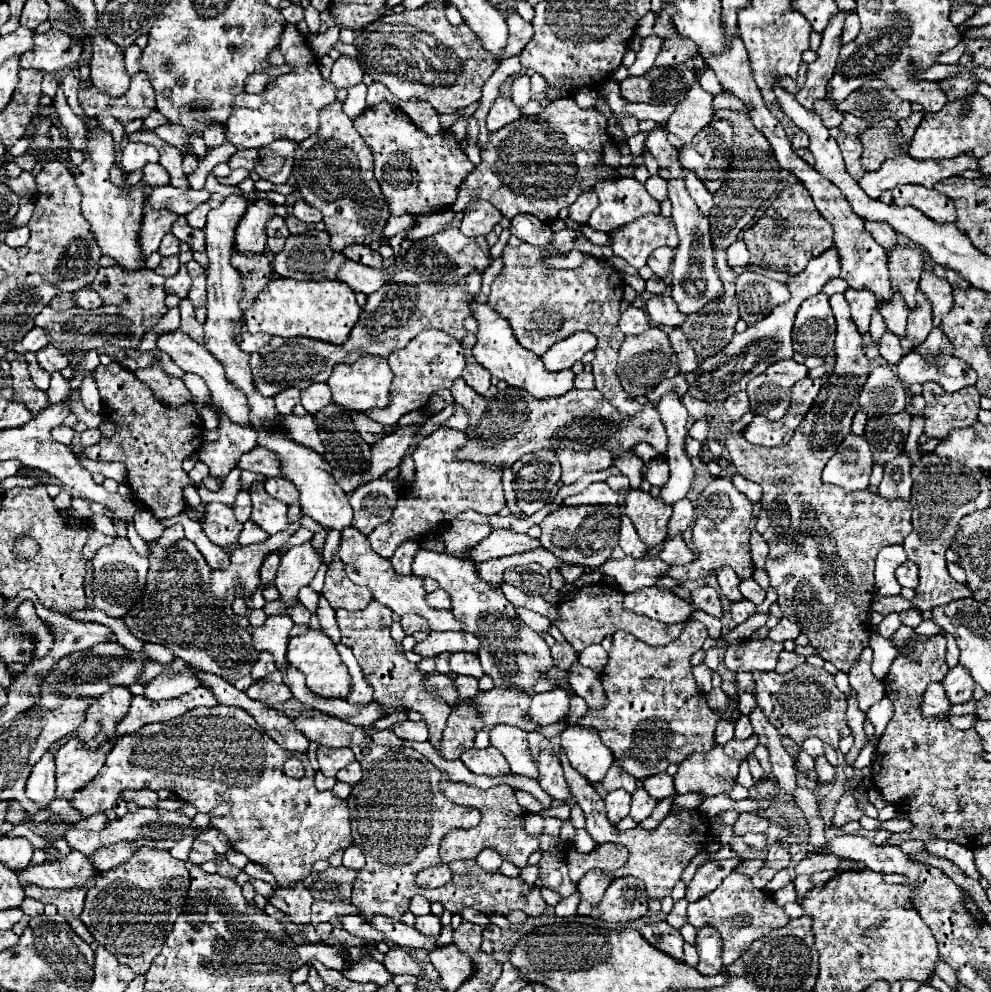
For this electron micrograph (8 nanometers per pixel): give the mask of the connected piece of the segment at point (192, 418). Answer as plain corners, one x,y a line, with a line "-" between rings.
118,362
98,366
94,370
102,404
110,418
118,424
112,438
102,437
98,444
86,448
86,456
94,461
124,462
128,468
128,484
136,500
154,512
156,518
178,516
186,510
184,488
194,486
182,470
182,460
196,454
202,446
204,424
192,404
170,408
160,404
152,390
144,386
134,372

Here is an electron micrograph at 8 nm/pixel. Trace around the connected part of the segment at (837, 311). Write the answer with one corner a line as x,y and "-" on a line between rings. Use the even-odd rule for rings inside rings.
844,294
830,296
830,306
836,318
836,368
830,380
824,384
820,394
816,396
812,408
796,428
792,440
784,446
764,448
750,444
742,432
726,432
726,448
730,452
730,460
736,466
738,474
762,486
762,510
758,514
756,530
766,540
770,554
766,558
766,572
770,576
770,586
778,592
778,604
782,614
800,624
804,636
808,636
810,646
818,650
818,654
832,662
838,670
848,672
854,660
860,656
862,648
868,646
868,612
874,598
874,560
876,554
890,544
902,544
904,538
912,532
910,514
912,504
904,498
886,500
870,490
846,492
838,486
828,486
820,480
822,466
828,462
832,452
840,446
844,436
850,434
852,418
858,410
860,388
868,380
870,360
864,354
862,334
856,330
856,324
850,316
848,300

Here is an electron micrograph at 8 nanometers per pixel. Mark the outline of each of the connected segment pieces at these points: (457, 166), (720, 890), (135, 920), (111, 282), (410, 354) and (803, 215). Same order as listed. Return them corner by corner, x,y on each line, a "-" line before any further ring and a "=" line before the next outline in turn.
384,102
366,108
354,120
354,128
372,148
374,176
380,182
392,216
420,216
446,210
456,200
460,184
474,168
474,164
462,152
460,144
452,136
448,136
448,132
440,132
430,138
392,104
=
732,872
728,878
724,878
724,882
714,892
688,904
688,922
694,928
702,928
704,924
710,924
720,932
724,944
722,962
724,966
730,966
748,950
748,946
754,940
762,940
778,926
786,926
790,918
786,916
782,906
774,902
772,896
752,886
750,876
=
144,846
132,856
132,860
128,860
128,864
98,876
96,886
86,896
80,920
100,946
108,948
136,974
144,974
160,954
164,940
184,906
188,888
190,874
182,860
174,860
166,850
=
110,266
110,268
100,268
98,274
94,276
92,284
88,286
92,290
96,290
102,300
104,306
98,310
84,310
84,308
70,308
66,312
54,312
52,322
56,324
74,324
74,326
90,326
92,330
108,330
108,326
116,326
122,334
132,334
140,338
152,330
152,326
156,326
160,322
160,318
166,314
166,290
164,290
164,276
156,274
154,270
140,270
140,272
122,272
122,268
=
424,330
416,338
412,338
408,342
408,346
394,350
388,356
388,362
390,362
390,368
394,372
390,402
386,408
374,408
374,410
366,412
372,420
376,420
384,426
396,424
398,418
404,416
406,412
424,408
426,400
436,390
450,388
450,382
448,382
450,376
446,376
446,372
450,372
450,370
446,370
446,362
462,362
462,344
440,330
=
792,184
792,220
780,216
762,216
752,228
744,232
744,244
750,250
750,264
774,272
798,274
814,256
820,256
834,244
834,228
820,216
808,190
802,184

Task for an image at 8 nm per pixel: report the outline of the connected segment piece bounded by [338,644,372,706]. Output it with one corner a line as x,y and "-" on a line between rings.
338,644
338,652
340,652
340,656
344,656
344,664
348,666
348,672
352,676
352,690
348,694
348,702
358,704
358,706
370,704
372,702
372,688
364,682
364,676
360,672
360,666
358,666
354,654
344,644

